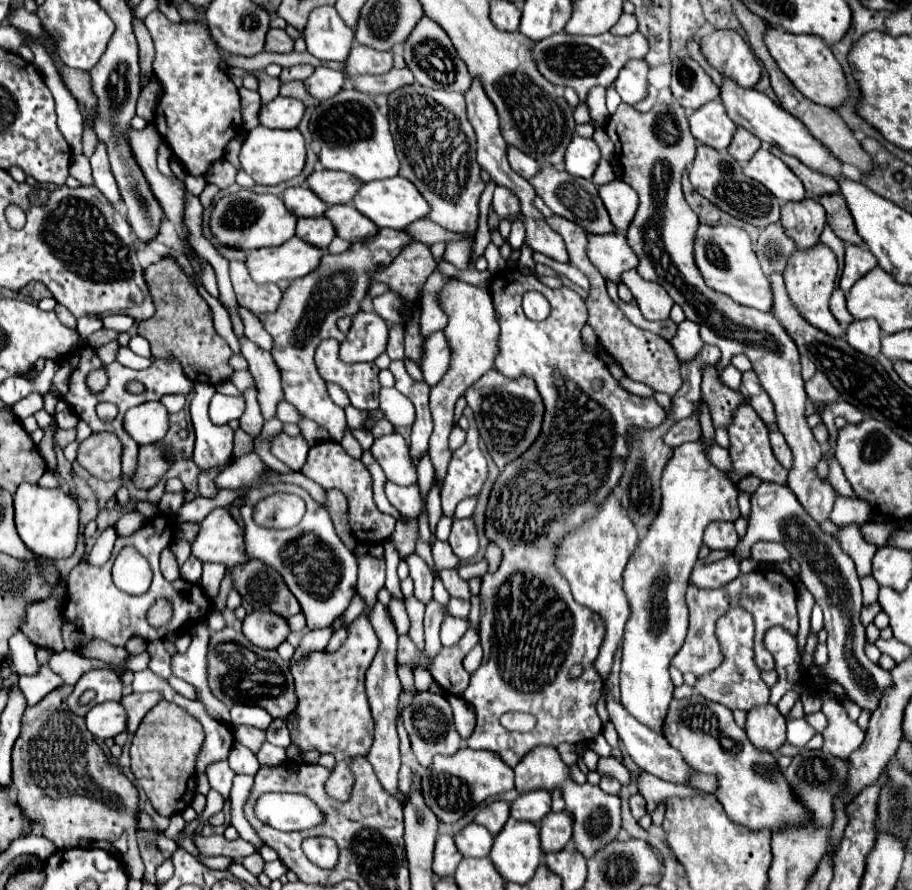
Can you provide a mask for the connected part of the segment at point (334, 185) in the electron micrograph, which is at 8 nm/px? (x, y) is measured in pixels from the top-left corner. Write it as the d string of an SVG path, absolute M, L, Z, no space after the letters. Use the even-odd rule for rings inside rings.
M323 170L323 172L313 172L307 178L307 184L325 204L335 206L335 204L349 204L363 182L345 172Z

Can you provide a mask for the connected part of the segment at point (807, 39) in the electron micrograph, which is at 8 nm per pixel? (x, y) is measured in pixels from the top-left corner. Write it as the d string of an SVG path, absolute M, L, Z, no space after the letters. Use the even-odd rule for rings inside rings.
M769 28L765 32L765 46L769 54L773 56L773 60L777 62L777 66L783 70L783 74L809 100L829 106L829 108L837 108L847 100L849 90L847 90L847 80L843 76L841 64L835 60L833 52L821 38L811 36L811 34L797 36L797 34L779 30L779 28Z

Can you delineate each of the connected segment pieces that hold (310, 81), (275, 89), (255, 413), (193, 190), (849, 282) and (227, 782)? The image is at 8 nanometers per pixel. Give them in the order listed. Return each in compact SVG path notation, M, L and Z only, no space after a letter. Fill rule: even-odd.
M327 66L315 68L315 72L305 80L305 88L317 100L327 100L335 96L345 86L345 76L339 70L331 70Z
M265 70L253 72L255 78L259 78L259 94L261 94L261 106L269 104L275 96L279 96L279 78L271 78Z
M247 390L245 392L245 402L247 402L247 408L245 408L245 414L239 418L239 426L241 430L245 430L249 436L259 436L261 428L263 428L263 414L259 410L259 402L257 402L257 394L255 390Z
M187 174L184 183L187 191L197 197L200 196L207 184L203 176L195 177L191 176L190 174Z
M847 244L845 248L845 268L841 274L841 290L849 292L849 288L861 278L865 276L869 270L873 270L877 266L875 256L865 248L865 246L855 246L855 244Z
M219 760L219 762L213 762L205 768L205 774L209 778L209 784L213 790L221 792L225 798L229 796L231 792L231 782L235 778L235 772L229 768L227 760Z

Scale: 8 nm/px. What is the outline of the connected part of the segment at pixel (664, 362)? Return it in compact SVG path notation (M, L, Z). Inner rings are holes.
M551 216L547 220L547 224L559 232L569 248L569 262L573 266L577 266L583 274L587 274L591 288L589 288L589 298L585 300L587 310L589 310L589 318L587 324L595 330L599 344L605 348L605 352L609 356L615 358L615 362L623 368L625 376L635 380L635 382L643 382L647 386L651 386L657 392L665 392L669 396L673 396L673 392L677 392L681 388L681 374L679 374L679 360L673 354L673 348L667 340L663 340L661 336L649 332L649 330L641 330L635 324L631 324L627 320L627 316L621 312L621 308L609 298L607 290L605 290L605 279L601 276L597 268L589 262L587 252L585 252L585 232L575 226L573 222L559 218L559 216Z

